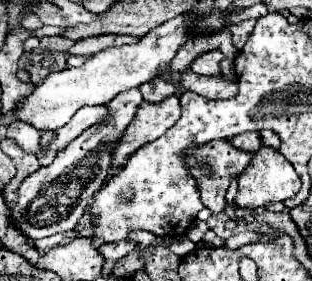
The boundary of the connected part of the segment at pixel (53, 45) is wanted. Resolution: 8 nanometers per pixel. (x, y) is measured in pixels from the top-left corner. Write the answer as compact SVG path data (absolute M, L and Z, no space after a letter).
M51 36L51 38L29 38L25 42L25 50L33 50L33 48L45 48L45 50L69 50L73 44L73 40L65 38L65 36Z

